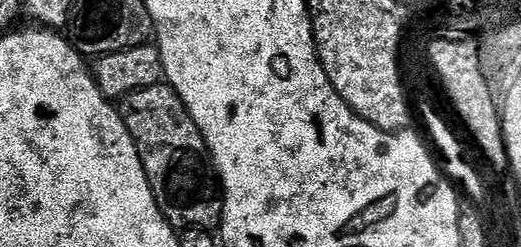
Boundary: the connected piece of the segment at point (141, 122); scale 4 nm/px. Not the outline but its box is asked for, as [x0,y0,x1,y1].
[120,83,222,230]

